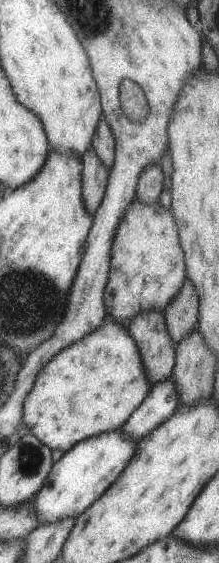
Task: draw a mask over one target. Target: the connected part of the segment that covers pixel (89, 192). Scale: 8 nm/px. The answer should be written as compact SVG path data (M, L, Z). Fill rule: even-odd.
M88 148L80 156L80 161L82 202L84 202L86 212L93 215L104 196L109 169L104 168L104 164L98 160L92 148Z

